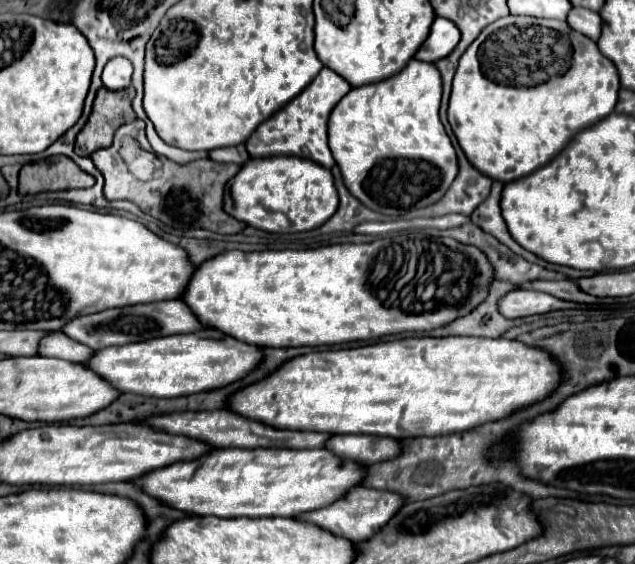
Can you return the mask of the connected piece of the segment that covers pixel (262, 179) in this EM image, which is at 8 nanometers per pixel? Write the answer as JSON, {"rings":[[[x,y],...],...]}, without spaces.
{"rings":[[[298,156],[250,158],[230,180],[230,198],[232,206],[224,206],[230,216],[272,233],[314,230],[338,210],[338,192],[332,172]]]}

